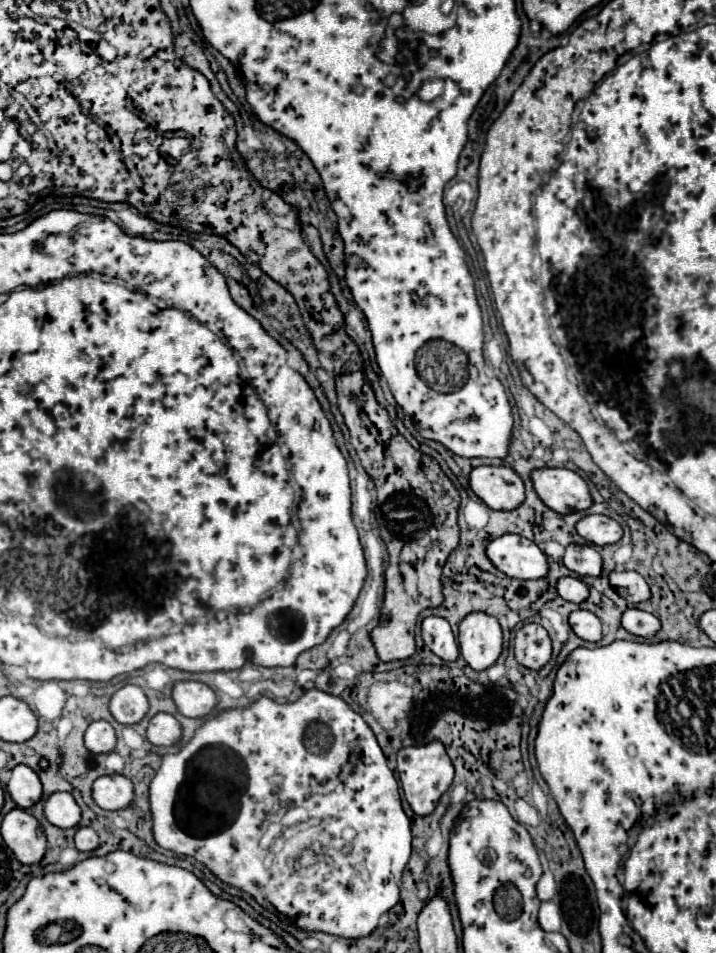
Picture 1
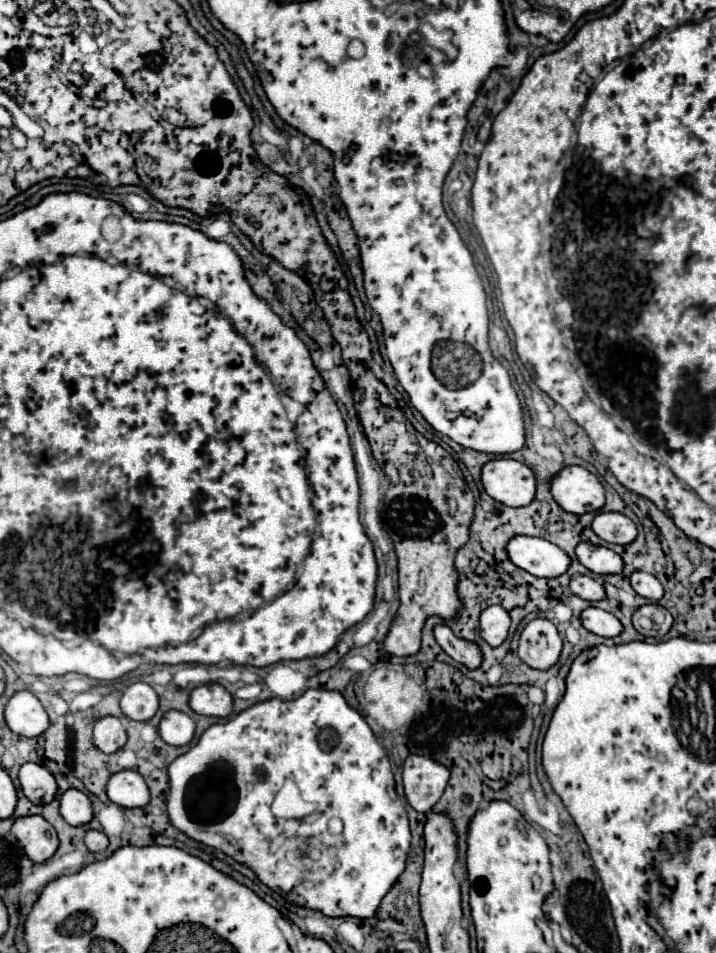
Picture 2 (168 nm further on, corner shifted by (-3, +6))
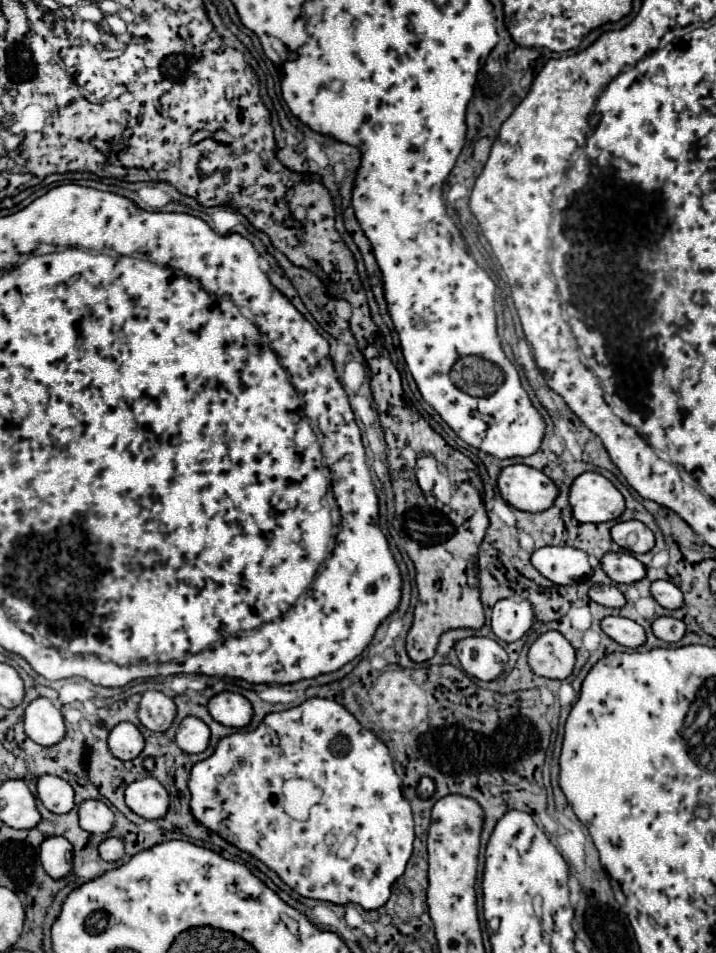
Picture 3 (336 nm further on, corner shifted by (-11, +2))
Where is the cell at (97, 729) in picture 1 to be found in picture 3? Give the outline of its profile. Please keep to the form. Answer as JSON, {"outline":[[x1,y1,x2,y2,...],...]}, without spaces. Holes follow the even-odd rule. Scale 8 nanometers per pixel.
{"outline":[[131,722,117,724,109,734,109,750,119,760,133,760,143,750,143,736]]}

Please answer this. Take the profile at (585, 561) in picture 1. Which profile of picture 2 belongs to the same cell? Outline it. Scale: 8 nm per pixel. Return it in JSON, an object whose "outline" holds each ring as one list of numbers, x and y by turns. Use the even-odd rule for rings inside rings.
{"outline":[[583,542,577,546,577,558,585,568,601,576,623,572,623,558,605,546]]}

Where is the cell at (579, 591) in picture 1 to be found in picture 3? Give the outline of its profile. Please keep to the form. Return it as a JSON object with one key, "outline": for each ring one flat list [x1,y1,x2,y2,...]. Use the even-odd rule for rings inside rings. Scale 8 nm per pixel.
{"outline":[[597,584,589,590,589,598,601,606,609,606,609,608,621,608,625,604,625,596,615,588,615,586,605,586,605,584]]}

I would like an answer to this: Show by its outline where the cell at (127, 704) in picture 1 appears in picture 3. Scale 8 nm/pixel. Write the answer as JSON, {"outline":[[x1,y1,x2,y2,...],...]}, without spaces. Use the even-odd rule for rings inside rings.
{"outline":[[149,690,139,702,139,720,153,732,165,732,175,718,175,702,163,692]]}

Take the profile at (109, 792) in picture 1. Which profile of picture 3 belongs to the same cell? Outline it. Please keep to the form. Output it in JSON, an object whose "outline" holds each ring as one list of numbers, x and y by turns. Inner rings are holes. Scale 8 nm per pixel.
{"outline":[[141,778,127,786,125,790,125,804,141,818,155,820,159,816,165,816,169,794,155,778]]}

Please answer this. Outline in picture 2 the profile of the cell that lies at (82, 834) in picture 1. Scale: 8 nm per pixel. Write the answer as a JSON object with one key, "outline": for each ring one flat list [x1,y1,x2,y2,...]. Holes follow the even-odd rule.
{"outline":[[89,830,85,834,85,844,91,852,103,852,109,846,109,838,99,830]]}

